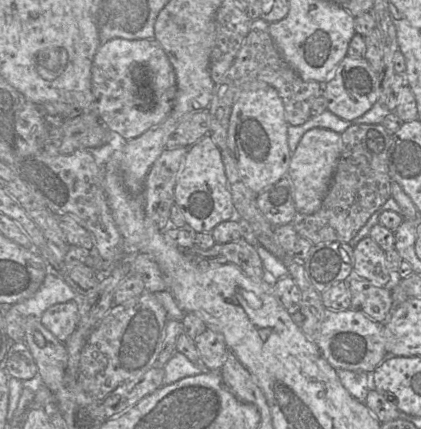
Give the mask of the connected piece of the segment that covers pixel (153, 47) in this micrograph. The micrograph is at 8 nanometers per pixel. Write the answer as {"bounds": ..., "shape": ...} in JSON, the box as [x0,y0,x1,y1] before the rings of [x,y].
{"bounds":[90,39,176,141],"shape":[[[111,39],[101,43],[94,56],[92,94],[90,113],[96,113],[107,129],[128,141],[169,115],[176,95],[175,71],[155,39]]]}

